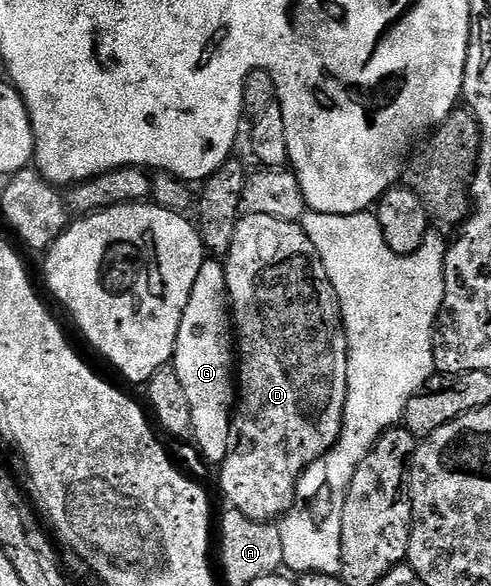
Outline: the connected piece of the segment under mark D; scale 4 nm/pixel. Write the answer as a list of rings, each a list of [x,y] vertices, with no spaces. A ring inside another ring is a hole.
[[[272,215],[239,216],[232,236],[231,249],[224,258],[226,278],[228,279],[228,295],[232,324],[236,334],[236,404],[230,419],[230,438],[228,439],[228,455],[217,470],[218,481],[222,484],[222,493],[226,496],[226,505],[237,513],[248,515],[253,521],[277,522],[290,508],[294,501],[294,488],[300,475],[316,459],[320,459],[338,441],[342,430],[342,416],[346,406],[346,388],[348,387],[348,343],[346,328],[342,322],[342,308],[338,302],[336,291],[332,287],[332,279],[328,279],[328,271],[324,271],[324,263],[301,224],[291,220],[285,221]]]

